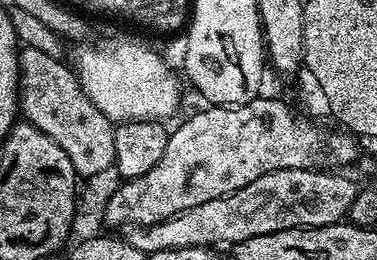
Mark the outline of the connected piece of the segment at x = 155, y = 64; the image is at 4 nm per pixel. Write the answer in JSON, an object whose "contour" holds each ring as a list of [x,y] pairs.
{"contour":[[[104,42],[101,46],[84,46],[88,44],[80,44],[75,47],[76,50],[76,66],[74,65],[74,73],[80,87],[84,90],[84,94],[94,104],[94,108],[98,108],[98,112],[102,112],[105,117],[113,124],[122,122],[158,122],[163,123],[164,118],[168,118],[180,106],[180,86],[176,83],[176,78],[172,75],[172,70],[151,50],[148,46],[143,46],[140,42]]]}

